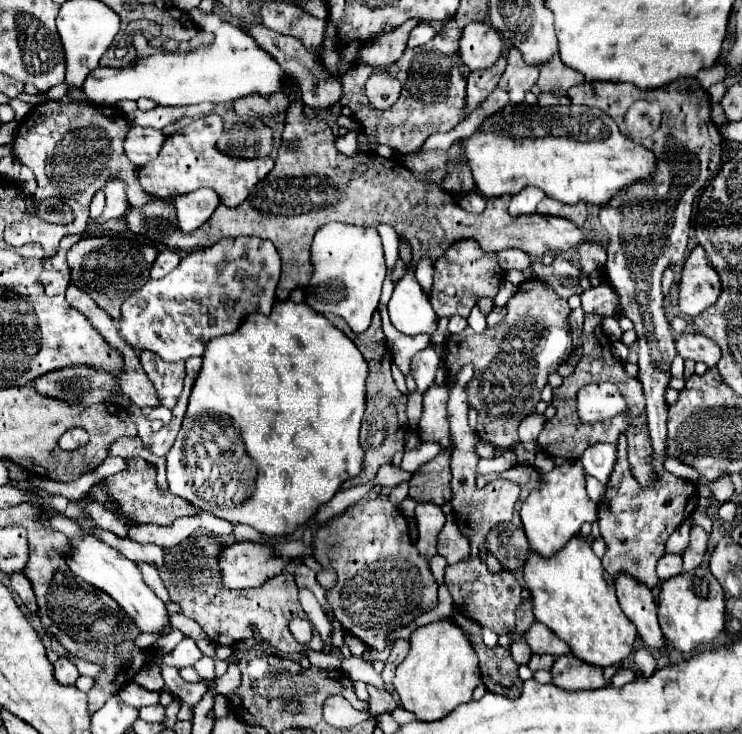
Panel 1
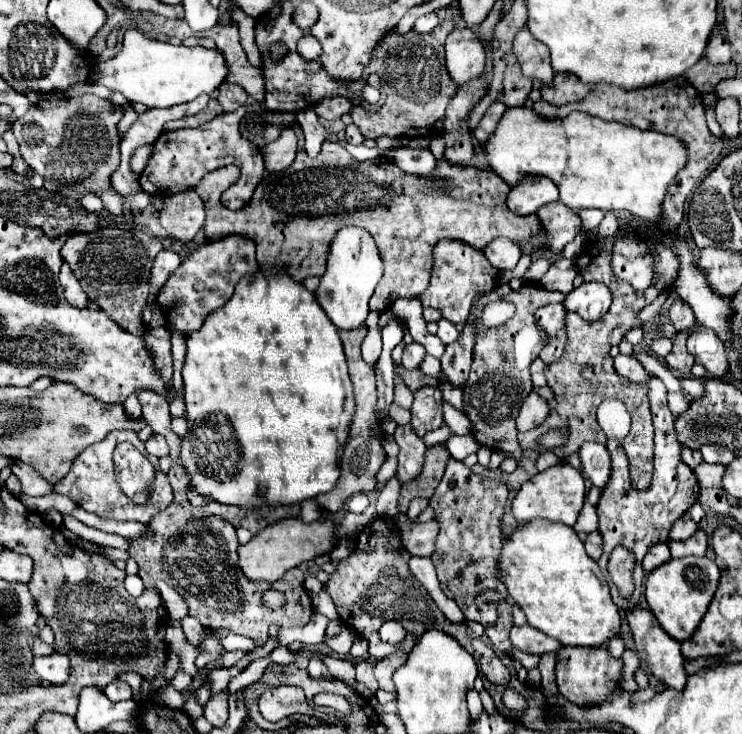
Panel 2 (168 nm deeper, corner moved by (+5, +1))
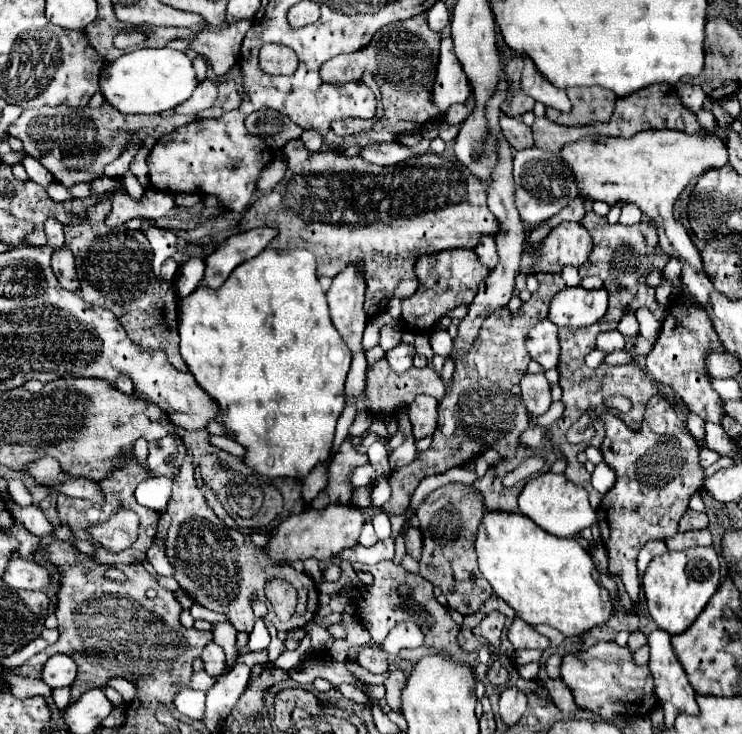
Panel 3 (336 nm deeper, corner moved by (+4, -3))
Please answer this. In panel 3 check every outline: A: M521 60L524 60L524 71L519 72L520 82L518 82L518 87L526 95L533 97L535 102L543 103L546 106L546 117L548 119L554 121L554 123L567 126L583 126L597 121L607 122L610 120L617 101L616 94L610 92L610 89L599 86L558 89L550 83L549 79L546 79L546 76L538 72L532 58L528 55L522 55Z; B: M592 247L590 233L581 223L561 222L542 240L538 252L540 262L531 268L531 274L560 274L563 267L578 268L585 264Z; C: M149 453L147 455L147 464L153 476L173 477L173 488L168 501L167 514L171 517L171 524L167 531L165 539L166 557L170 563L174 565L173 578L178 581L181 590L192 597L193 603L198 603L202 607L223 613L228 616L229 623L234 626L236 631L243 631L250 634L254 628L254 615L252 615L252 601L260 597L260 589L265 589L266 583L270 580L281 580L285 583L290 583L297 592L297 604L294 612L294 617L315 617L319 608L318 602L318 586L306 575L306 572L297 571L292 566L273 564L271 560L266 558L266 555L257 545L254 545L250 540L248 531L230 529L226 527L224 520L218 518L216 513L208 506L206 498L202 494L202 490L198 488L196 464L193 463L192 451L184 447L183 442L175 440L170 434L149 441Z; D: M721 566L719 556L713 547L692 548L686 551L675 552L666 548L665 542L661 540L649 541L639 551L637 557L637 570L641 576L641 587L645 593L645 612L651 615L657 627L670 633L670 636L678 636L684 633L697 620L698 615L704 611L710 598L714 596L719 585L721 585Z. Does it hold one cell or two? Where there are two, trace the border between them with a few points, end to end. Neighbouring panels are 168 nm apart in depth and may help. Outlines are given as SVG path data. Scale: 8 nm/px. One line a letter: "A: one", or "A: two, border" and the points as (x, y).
A: two, border (565, 89), (570, 101), (570, 109), (567, 112), (554, 106), (546, 106)
B: one
C: two, border (185, 447), (185, 455), (173, 478)
D: two, border (669, 550), (656, 556), (647, 565), (641, 576)

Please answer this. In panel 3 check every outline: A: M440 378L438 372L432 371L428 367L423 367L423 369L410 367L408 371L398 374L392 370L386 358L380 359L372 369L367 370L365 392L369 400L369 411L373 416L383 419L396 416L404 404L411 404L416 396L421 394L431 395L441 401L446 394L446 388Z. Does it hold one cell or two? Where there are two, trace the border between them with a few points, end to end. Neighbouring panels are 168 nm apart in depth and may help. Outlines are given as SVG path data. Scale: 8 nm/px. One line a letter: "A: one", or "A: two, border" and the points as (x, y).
A: one

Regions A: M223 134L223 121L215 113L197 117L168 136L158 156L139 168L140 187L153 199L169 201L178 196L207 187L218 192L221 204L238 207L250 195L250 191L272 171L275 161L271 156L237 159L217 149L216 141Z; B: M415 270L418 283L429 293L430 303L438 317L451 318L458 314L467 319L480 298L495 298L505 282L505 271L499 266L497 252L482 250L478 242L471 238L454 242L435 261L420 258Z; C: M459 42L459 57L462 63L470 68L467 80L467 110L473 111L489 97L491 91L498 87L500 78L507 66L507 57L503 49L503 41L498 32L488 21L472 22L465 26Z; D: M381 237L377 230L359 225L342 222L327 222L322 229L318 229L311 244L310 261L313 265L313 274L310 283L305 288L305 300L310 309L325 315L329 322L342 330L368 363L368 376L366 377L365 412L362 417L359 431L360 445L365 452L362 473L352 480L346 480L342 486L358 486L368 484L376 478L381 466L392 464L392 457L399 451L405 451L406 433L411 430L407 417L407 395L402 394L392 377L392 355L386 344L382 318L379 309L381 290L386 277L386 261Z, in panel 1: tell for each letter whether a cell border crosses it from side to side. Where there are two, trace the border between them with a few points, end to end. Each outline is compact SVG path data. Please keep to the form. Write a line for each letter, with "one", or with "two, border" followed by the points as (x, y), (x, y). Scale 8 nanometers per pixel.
A: one
B: two, border (433, 261), (432, 277), (430, 292)
C: two, border (504, 54), (492, 65), (471, 71)
D: two, border (376, 310), (369, 325), (361, 332), (352, 330), (338, 315), (329, 313), (326, 316)

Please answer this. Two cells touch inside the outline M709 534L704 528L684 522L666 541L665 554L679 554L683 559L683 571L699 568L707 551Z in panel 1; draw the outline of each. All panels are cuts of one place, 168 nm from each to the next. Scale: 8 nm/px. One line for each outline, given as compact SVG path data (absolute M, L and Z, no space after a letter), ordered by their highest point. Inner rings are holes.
M686 521L678 526L678 529L666 541L665 554L682 555L689 543L690 530L691 524L688 524Z
M697 525L691 526L688 546L686 551L681 555L683 571L691 572L699 568L707 551L708 539L709 534L705 532L704 528Z

